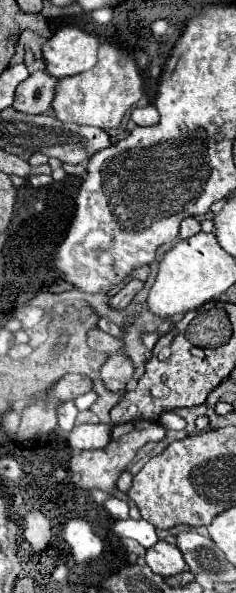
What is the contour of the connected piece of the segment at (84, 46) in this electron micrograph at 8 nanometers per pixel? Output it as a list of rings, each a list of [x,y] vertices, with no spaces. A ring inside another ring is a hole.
[[[62,27],[42,47],[46,71],[52,77],[78,75],[96,65],[98,39],[78,27]]]

